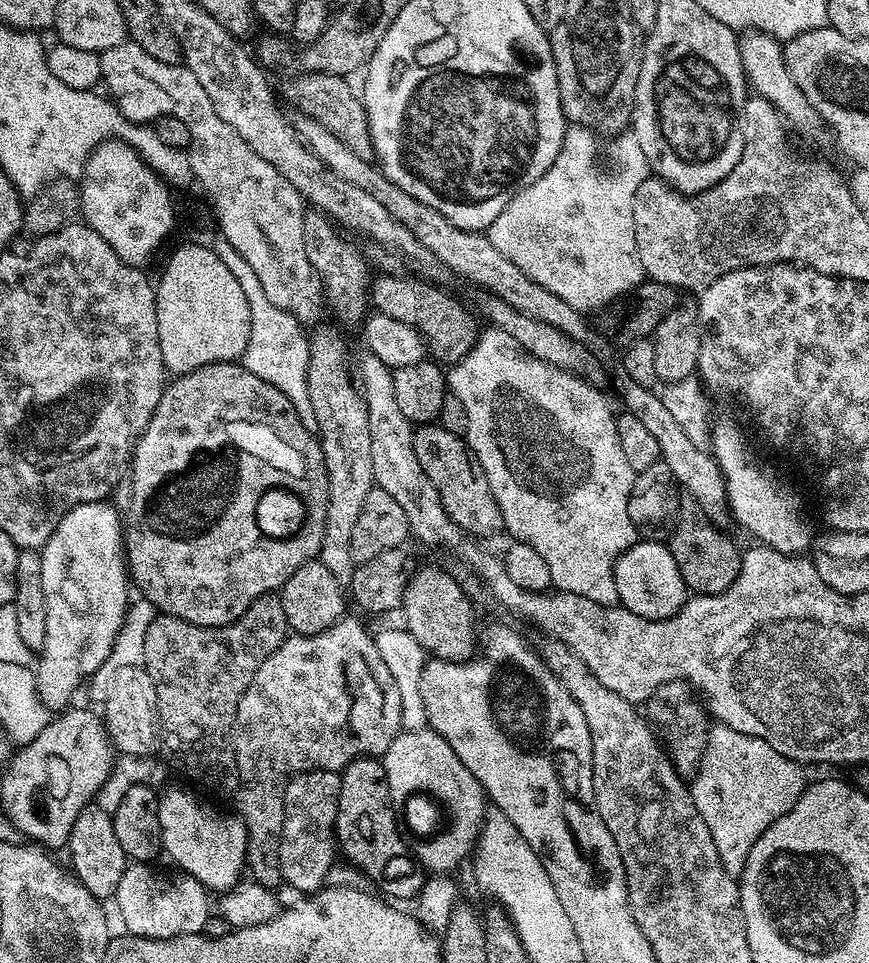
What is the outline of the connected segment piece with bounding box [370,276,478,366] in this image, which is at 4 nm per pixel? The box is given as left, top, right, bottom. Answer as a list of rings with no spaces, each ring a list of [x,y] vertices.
[[[380,276],[377,280],[375,277],[370,284],[370,304],[375,311],[398,318],[398,322],[406,322],[418,330],[424,339],[427,355],[433,361],[451,366],[476,344],[477,317],[471,311],[468,313],[450,293],[424,280],[415,280],[412,276]]]

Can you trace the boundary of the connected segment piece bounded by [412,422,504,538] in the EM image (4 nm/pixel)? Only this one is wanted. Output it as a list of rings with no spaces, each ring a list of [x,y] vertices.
[[[436,422],[421,424],[413,431],[412,449],[414,458],[418,458],[418,466],[426,470],[426,478],[434,482],[434,490],[438,490],[438,498],[446,514],[459,526],[461,532],[472,538],[481,538],[480,536],[492,536],[496,531],[499,533],[503,529],[502,510],[498,510],[498,502],[494,502],[494,494],[486,482],[486,474],[479,462],[470,455],[470,449],[461,437],[450,434],[450,430],[441,428]]]

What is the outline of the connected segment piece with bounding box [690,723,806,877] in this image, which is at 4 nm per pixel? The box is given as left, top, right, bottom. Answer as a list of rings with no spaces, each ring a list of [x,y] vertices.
[[[721,723],[709,727],[700,771],[690,787],[694,806],[698,806],[702,822],[710,826],[710,838],[714,838],[714,846],[718,846],[718,858],[722,858],[722,866],[731,876],[739,877],[754,842],[798,802],[806,787],[804,772],[805,765],[799,760],[778,754],[778,750],[762,738],[742,734]]]

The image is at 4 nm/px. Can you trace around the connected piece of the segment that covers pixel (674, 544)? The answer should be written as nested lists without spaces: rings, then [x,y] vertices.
[[[681,491],[679,497],[680,514],[676,517],[667,545],[685,580],[687,591],[698,596],[722,594],[738,578],[741,549],[736,549],[735,542],[726,533],[716,529],[717,525],[704,513],[702,506],[698,506],[690,493]]]

